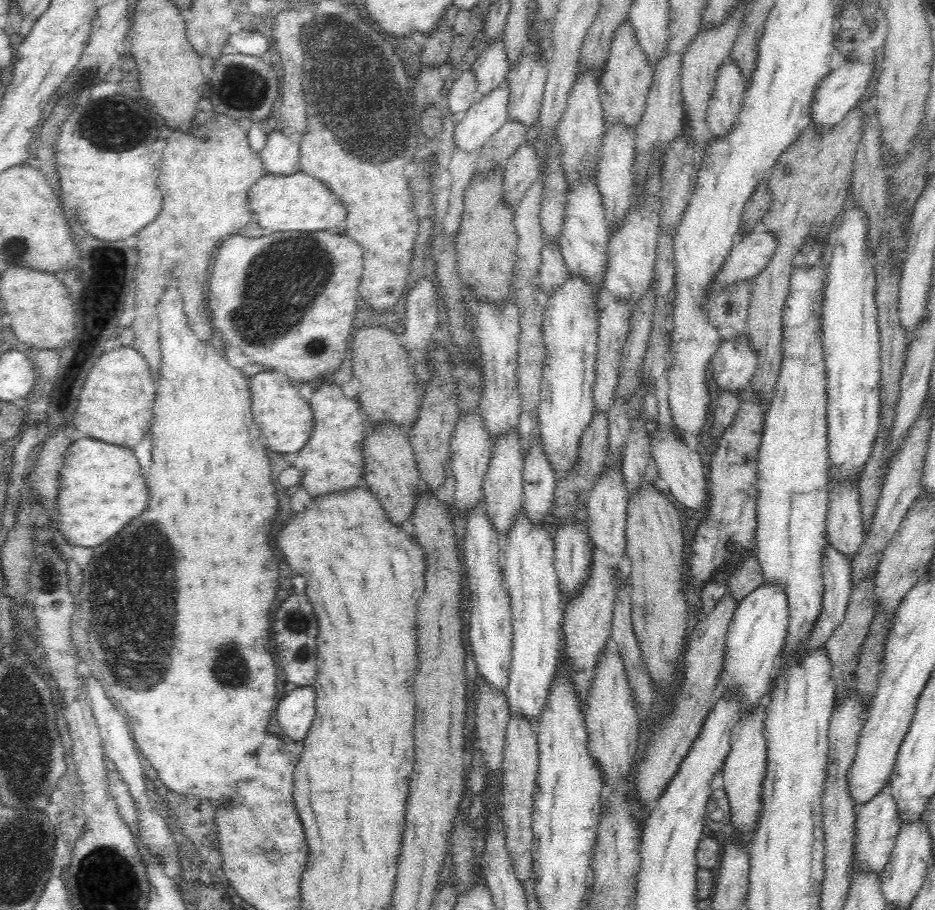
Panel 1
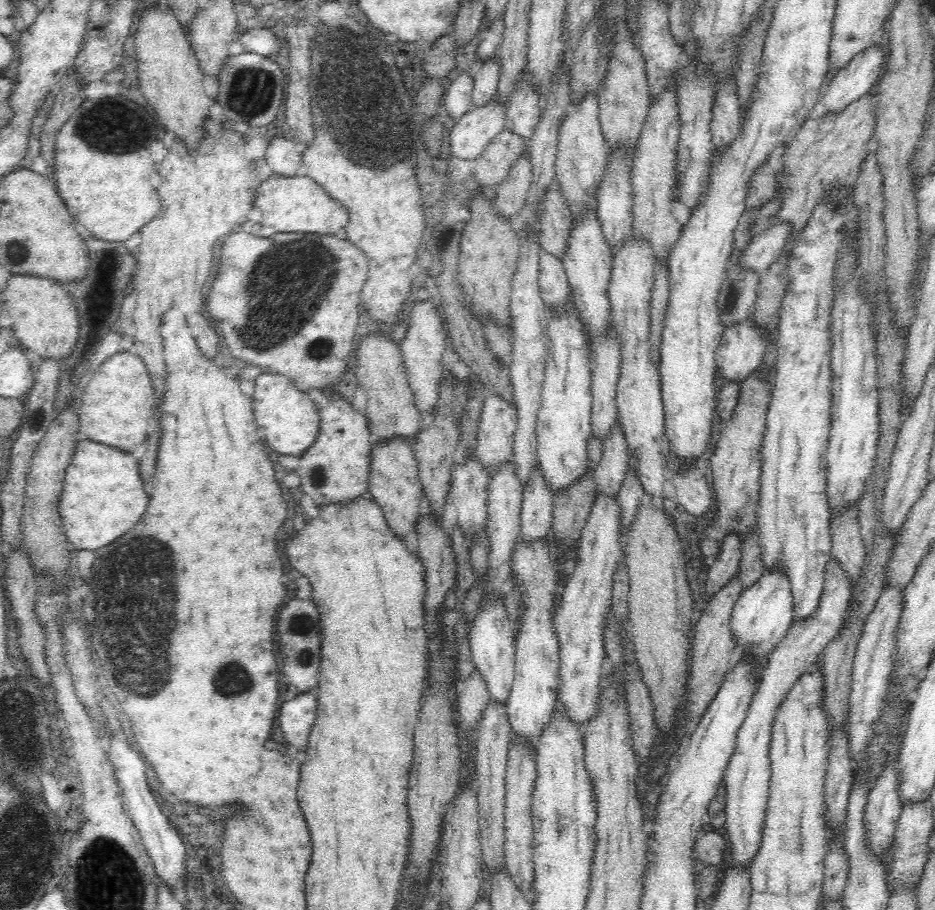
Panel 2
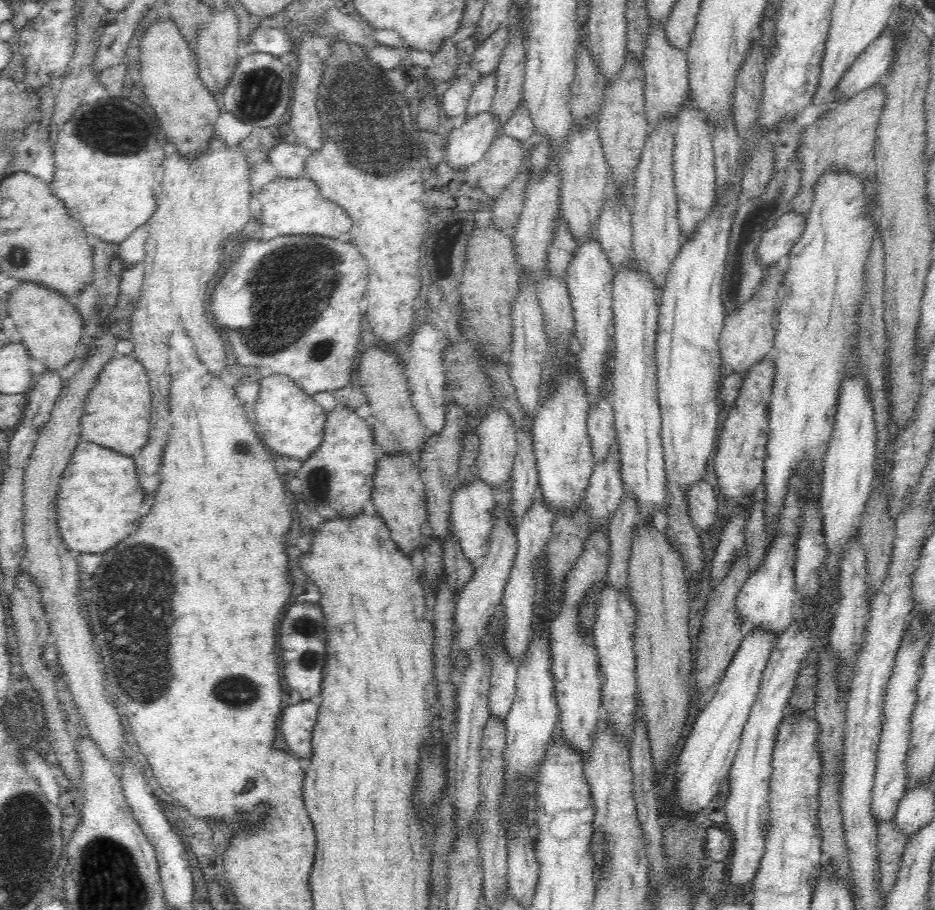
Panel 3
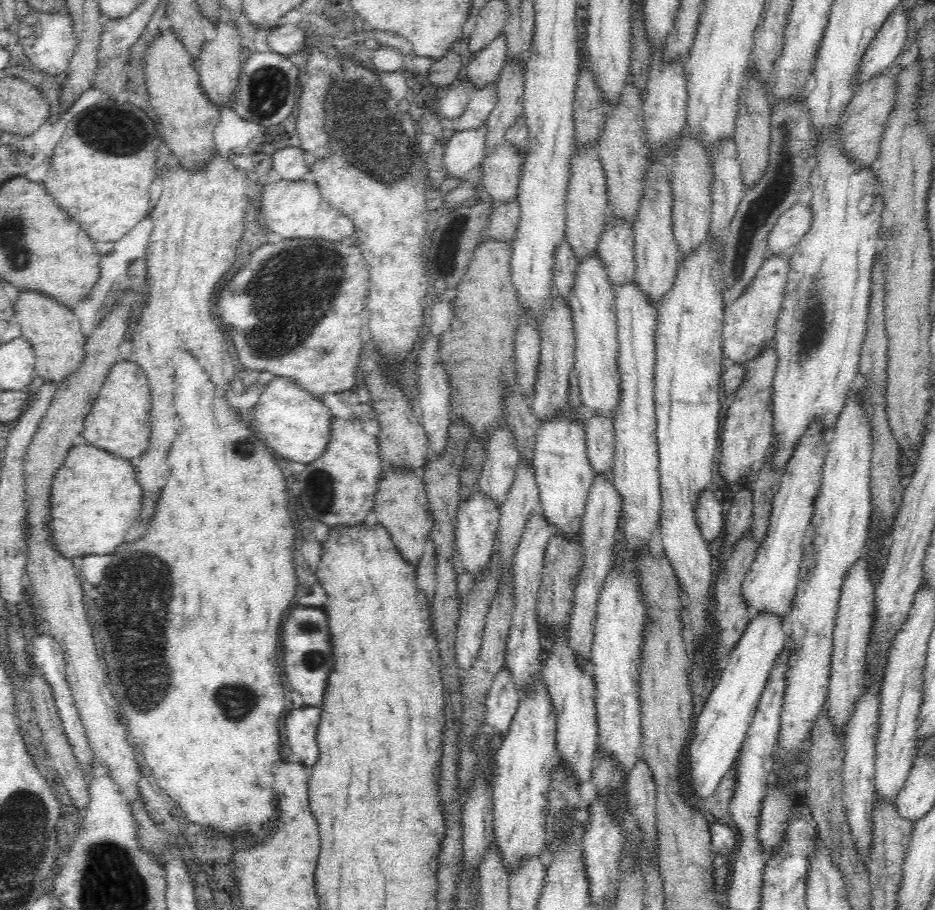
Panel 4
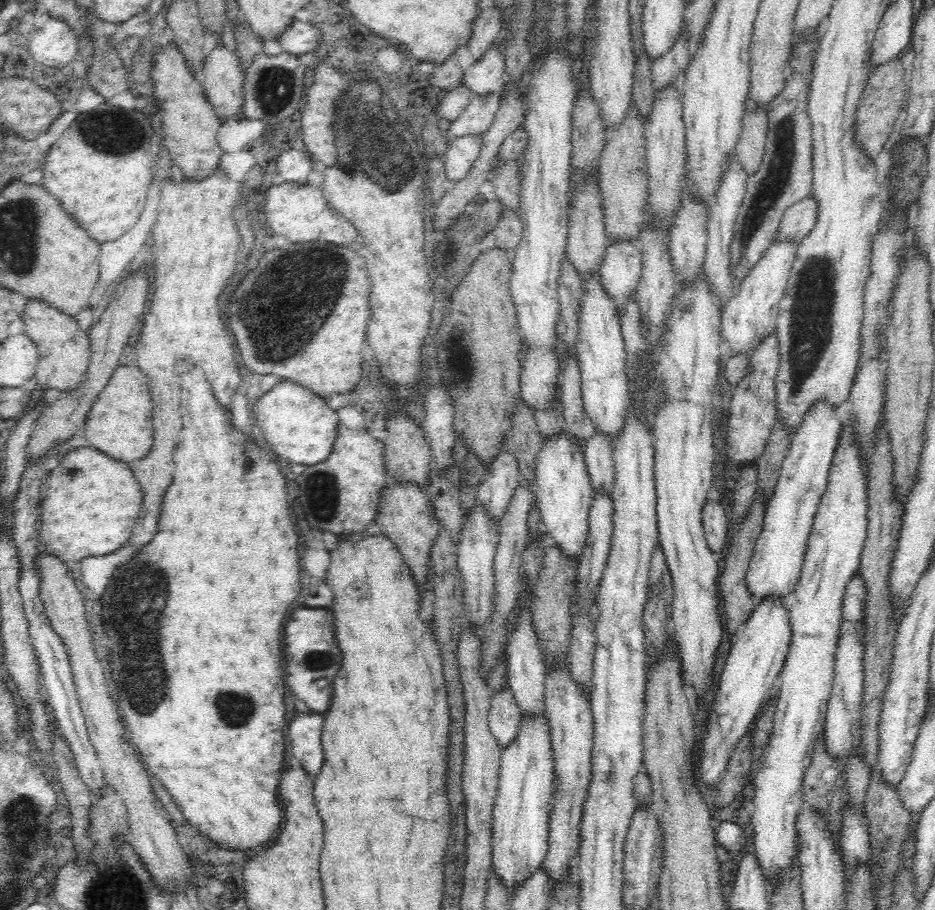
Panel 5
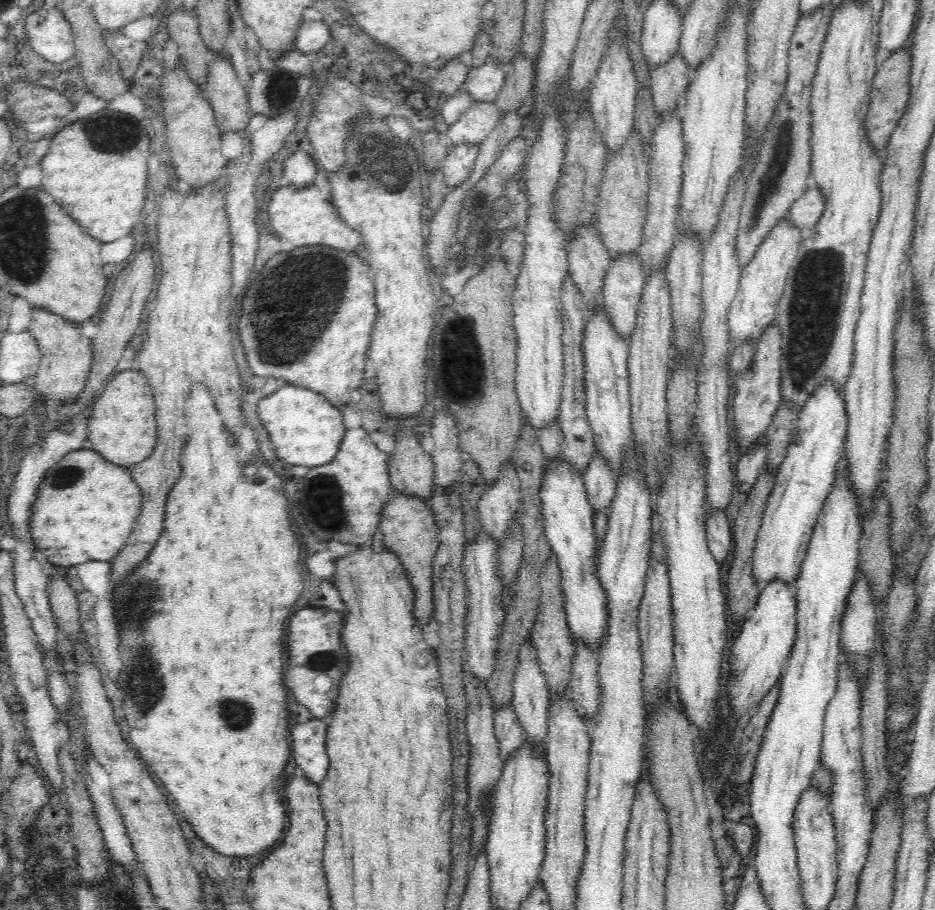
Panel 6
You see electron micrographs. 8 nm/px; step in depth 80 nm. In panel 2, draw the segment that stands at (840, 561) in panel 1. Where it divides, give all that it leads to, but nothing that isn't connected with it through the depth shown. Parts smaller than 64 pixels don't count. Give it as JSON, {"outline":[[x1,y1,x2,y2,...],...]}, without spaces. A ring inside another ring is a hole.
{"outline":[[833,557,825,569,823,591,818,610,804,622,793,624,782,639,782,642,772,651,767,667,762,674,762,682,755,690,746,716,736,732,734,752,730,756,722,784,725,786,726,830,730,839,730,854,735,866,742,864,749,868,752,856,760,848,762,828,766,817,766,798,770,780,770,726,774,712,780,700,791,690,792,684,807,672,812,662,816,662,824,646,832,640,842,628,850,610,853,592,852,581,848,573,840,567]]}

